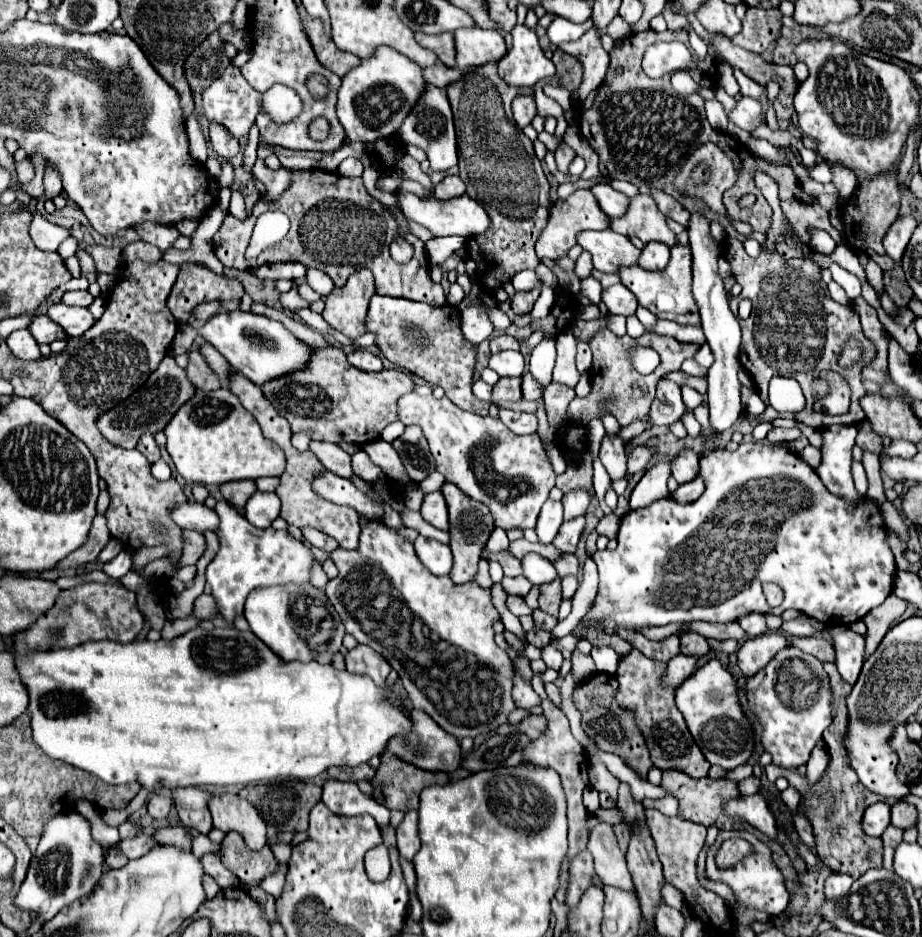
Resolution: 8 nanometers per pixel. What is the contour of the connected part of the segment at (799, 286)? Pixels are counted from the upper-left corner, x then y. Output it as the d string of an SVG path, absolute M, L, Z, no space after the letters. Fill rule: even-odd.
M780 204L774 206L772 226L768 230L768 242L762 246L762 254L758 258L750 258L740 240L726 238L726 260L732 266L732 274L736 282L742 286L738 298L730 298L730 308L736 310L736 302L742 298L750 298L756 302L748 320L740 320L742 326L742 346L740 346L740 362L746 372L750 372L758 394L762 400L768 400L768 382L772 376L790 376L796 378L802 390L810 392L810 382L816 376L816 370L838 370L846 378L852 388L852 408L844 416L826 416L816 414L816 410L806 404L806 408L794 414L794 420L812 426L816 430L824 430L830 424L858 424L866 416L858 404L858 400L866 394L862 386L862 364L872 362L876 358L876 346L870 340L862 340L864 344L864 358L860 360L856 370L842 370L836 366L836 358L842 350L842 342L846 336L854 334L862 338L864 332L860 328L860 316L852 306L838 304L830 298L828 286L820 278L820 268L810 260L812 250L808 246L798 244L790 238L790 224L786 222ZM770 302L770 304L764 304ZM794 320L794 322L786 322Z

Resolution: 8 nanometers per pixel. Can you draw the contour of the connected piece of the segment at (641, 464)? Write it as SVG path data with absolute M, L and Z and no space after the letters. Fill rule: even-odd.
M638 446L638 448L634 448L632 450L632 454L630 454L630 458L628 458L628 472L638 472L638 470L644 470L646 466L648 466L648 462L650 462L650 458L654 456L654 446Z

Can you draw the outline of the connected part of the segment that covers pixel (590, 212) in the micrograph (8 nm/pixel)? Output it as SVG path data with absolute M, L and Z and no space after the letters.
M576 190L566 200L554 202L554 206L550 210L550 220L548 220L546 228L542 230L542 236L538 238L536 254L540 260L544 260L544 258L558 260L558 258L566 256L572 246L576 246L576 234L578 232L582 232L582 230L604 230L604 228L608 228L608 216L600 210L592 192L590 190Z

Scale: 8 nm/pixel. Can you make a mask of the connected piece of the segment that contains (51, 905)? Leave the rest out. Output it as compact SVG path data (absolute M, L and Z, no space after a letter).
M60 812L46 822L40 844L30 862L26 880L16 896L20 908L28 908L44 920L54 918L64 906L92 892L102 874L102 848L92 838L92 824L78 812Z

